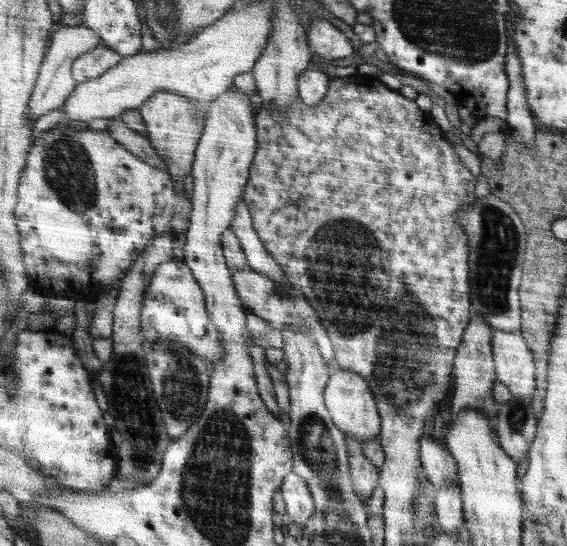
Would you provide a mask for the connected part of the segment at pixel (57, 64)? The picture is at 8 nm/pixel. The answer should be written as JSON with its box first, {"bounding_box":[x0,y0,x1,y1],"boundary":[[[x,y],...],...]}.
{"bounding_box":[28,25,106,124],"boundary":[[[83,25],[73,27],[64,26],[53,34],[52,45],[46,56],[46,61],[43,63],[42,73],[40,74],[34,97],[30,102],[28,117],[32,118],[32,123],[36,124],[41,116],[66,104],[79,85],[73,70],[75,61],[82,54],[101,45],[106,46],[102,42],[102,36],[96,30]]]}

